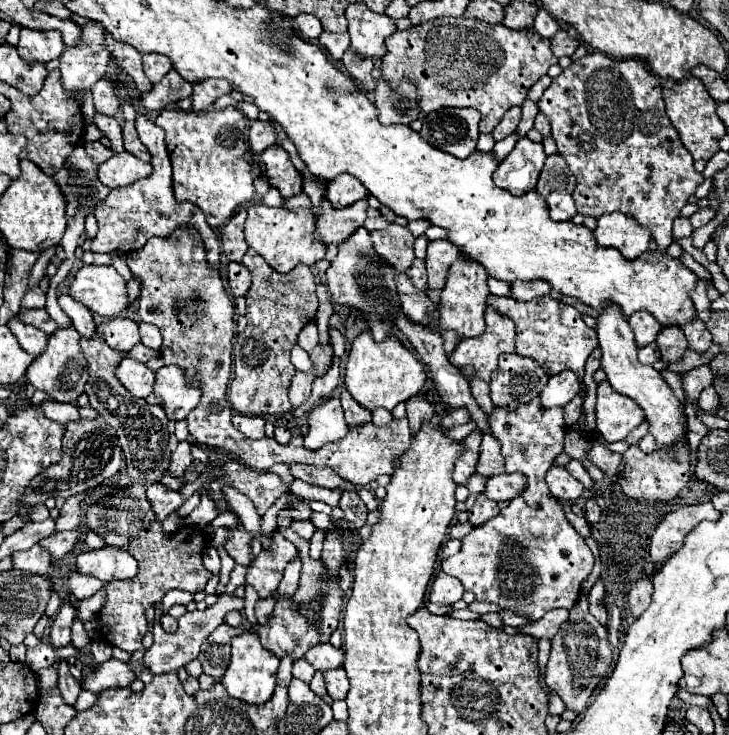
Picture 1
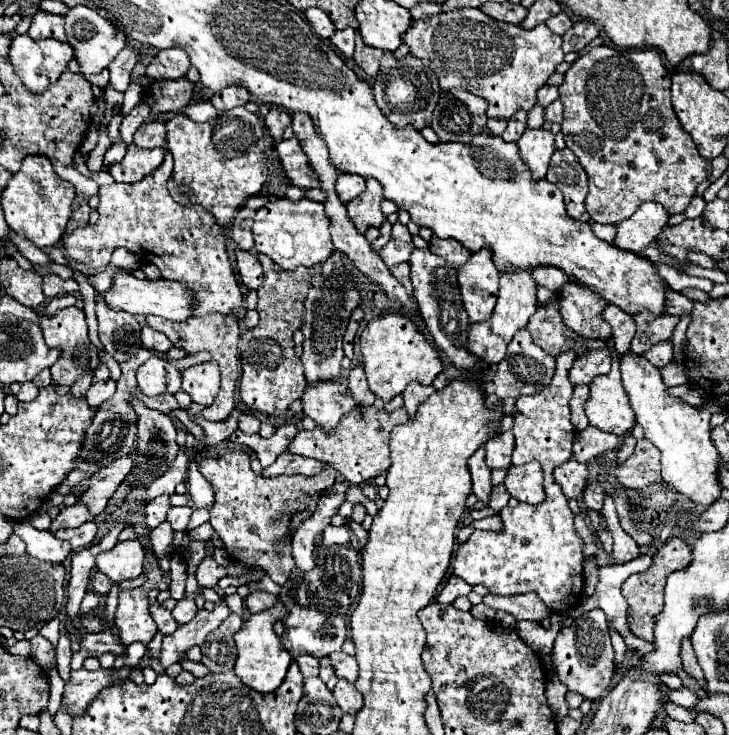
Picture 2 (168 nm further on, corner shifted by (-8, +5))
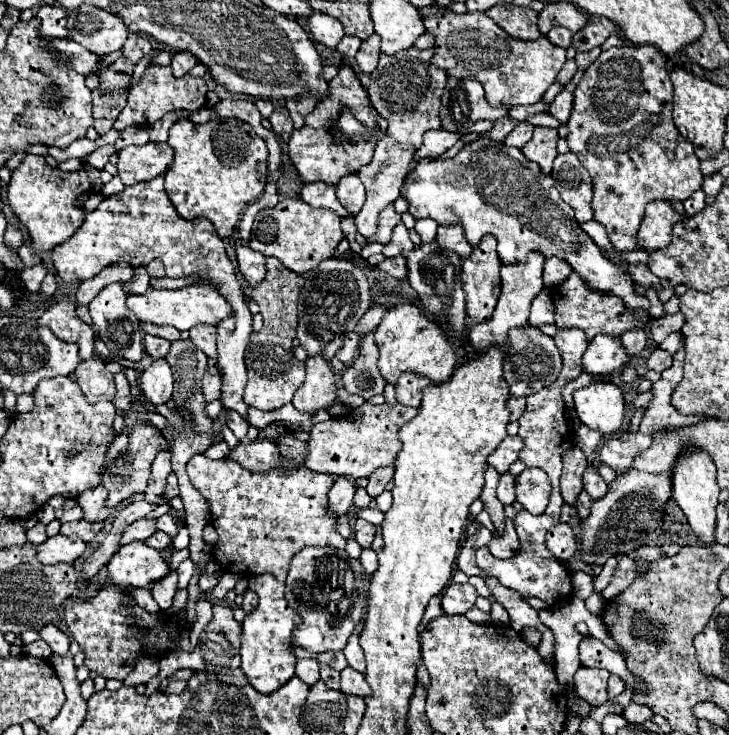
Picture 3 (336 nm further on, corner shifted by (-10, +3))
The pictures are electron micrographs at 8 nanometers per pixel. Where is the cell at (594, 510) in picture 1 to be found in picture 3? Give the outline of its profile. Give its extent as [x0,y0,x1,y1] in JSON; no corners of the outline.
[583,469,607,499]

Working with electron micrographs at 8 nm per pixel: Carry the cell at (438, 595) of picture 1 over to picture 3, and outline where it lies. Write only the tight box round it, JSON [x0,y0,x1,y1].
[443,583,477,615]

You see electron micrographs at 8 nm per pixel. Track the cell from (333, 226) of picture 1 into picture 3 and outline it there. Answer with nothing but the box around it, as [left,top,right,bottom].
[355,49,447,237]

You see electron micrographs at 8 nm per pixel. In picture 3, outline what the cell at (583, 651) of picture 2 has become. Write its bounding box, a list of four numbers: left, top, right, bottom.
[575,667,609,707]

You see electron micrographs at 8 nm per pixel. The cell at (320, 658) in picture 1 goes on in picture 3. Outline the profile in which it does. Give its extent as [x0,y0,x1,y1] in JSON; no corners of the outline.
[341,667,371,697]

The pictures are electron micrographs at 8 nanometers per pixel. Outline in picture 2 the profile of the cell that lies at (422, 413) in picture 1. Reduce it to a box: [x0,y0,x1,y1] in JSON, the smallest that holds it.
[403,383,435,417]

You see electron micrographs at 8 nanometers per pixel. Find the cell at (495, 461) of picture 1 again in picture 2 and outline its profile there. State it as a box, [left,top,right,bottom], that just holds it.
[485,431,515,469]

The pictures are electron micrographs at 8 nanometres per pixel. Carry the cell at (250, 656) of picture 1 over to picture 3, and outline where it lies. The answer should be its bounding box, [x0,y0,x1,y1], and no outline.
[241,573,301,693]

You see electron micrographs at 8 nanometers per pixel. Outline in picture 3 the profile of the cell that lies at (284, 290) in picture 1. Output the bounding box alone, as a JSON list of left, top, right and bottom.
[245,259,305,411]

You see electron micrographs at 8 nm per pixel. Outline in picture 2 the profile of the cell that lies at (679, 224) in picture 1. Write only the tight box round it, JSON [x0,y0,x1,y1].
[685,195,705,219]

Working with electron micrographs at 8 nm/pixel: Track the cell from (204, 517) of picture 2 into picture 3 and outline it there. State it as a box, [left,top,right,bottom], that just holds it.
[171,525,189,551]

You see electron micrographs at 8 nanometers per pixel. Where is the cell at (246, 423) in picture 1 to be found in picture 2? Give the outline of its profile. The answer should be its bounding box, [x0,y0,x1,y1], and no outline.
[239,411,261,435]

